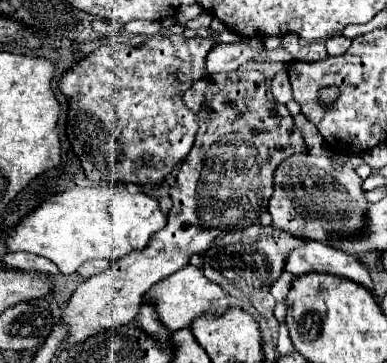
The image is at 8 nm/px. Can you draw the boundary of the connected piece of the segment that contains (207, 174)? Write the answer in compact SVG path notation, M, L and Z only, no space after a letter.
M236 70L230 74L208 74L198 84L190 86L184 92L182 102L188 110L192 110L198 116L200 128L198 128L192 150L188 152L188 156L184 158L178 170L176 182L170 186L170 196L174 204L172 204L172 210L168 212L168 224L162 230L158 230L142 250L130 252L130 256L124 256L122 260L112 262L112 266L106 272L84 280L74 290L62 314L62 320L70 324L70 334L66 338L68 344L82 342L98 330L130 324L140 310L140 298L144 298L144 294L156 282L184 268L190 262L190 256L206 252L216 242L216 238L226 236L226 232L236 232L238 228L258 224L260 214L268 210L266 204L270 196L274 194L276 168L294 154L308 154L308 146L300 130L296 128L294 118L286 110L286 106L274 102L268 96L266 76L262 72Z

